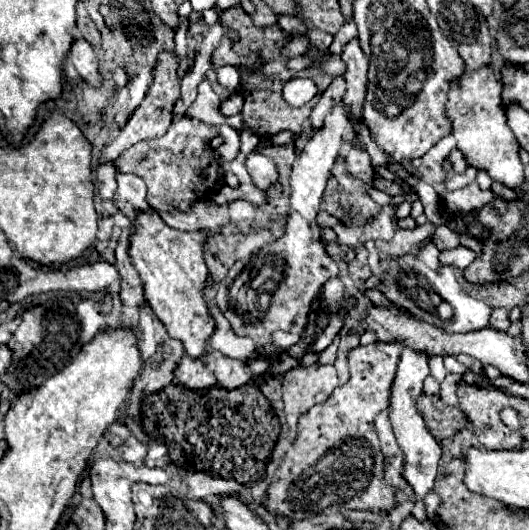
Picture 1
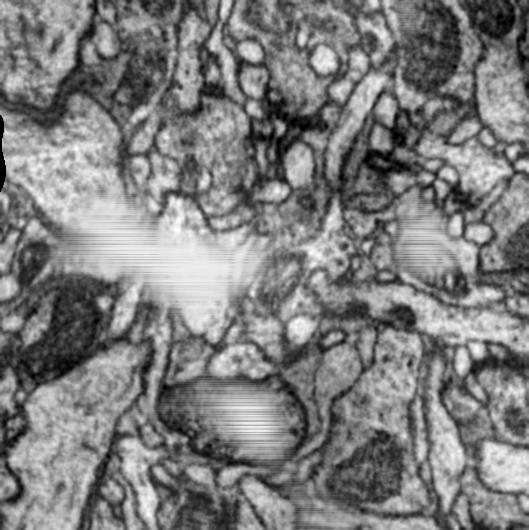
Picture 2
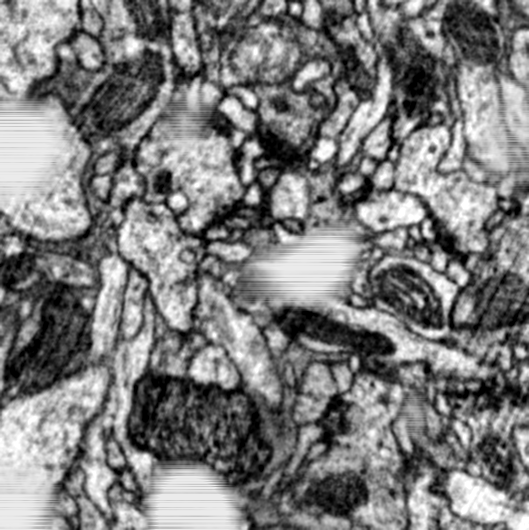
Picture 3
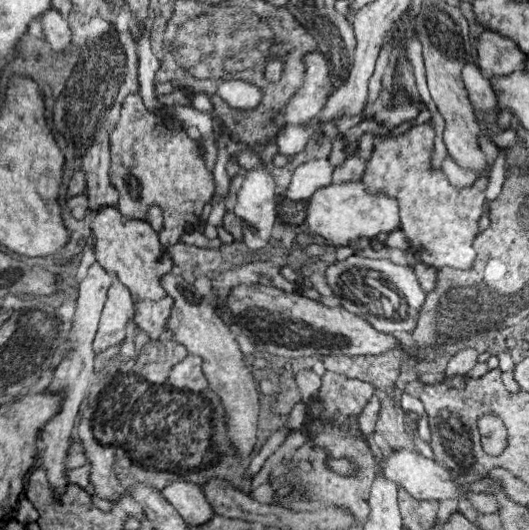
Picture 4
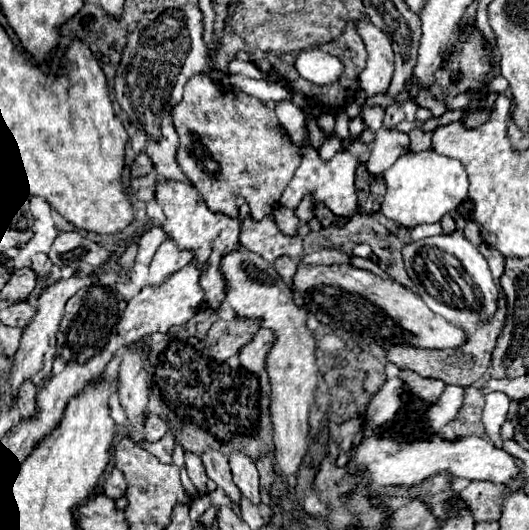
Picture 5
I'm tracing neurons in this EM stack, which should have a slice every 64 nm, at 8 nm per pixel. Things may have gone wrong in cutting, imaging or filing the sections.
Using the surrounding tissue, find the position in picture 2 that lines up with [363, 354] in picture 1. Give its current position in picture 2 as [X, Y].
[388, 336]

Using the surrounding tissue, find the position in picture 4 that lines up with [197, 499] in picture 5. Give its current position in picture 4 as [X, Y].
[115, 526]

